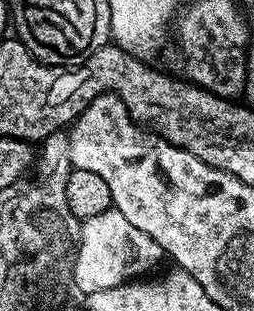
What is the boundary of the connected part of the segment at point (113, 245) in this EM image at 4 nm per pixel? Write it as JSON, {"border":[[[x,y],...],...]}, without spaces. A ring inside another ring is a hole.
{"border":[[[112,208],[101,212],[101,216],[82,219],[79,227],[79,248],[75,252],[73,286],[74,289],[83,290],[84,295],[105,292],[105,288],[113,288],[121,285],[122,282],[129,282],[146,275],[143,273],[150,266],[157,265],[159,261],[164,261],[164,258],[163,249],[152,238],[145,236],[141,228],[133,228],[133,224],[129,224],[129,220],[125,220],[125,216],[121,216],[119,210]]]}

